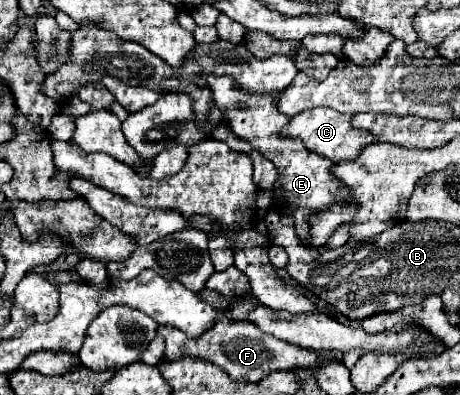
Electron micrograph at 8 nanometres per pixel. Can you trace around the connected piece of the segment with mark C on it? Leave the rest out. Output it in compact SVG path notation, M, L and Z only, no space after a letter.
M314 108L314 110L306 110L306 112L300 112L298 116L294 116L288 126L282 130L282 136L284 138L300 138L304 142L304 146L328 160L332 160L334 164L336 162L348 162L352 158L358 158L360 150L374 142L374 138L370 138L370 134L366 134L366 130L358 130L358 128L352 128L350 124L350 118L352 116L346 116L346 114L340 114L336 110L330 110L330 108Z

